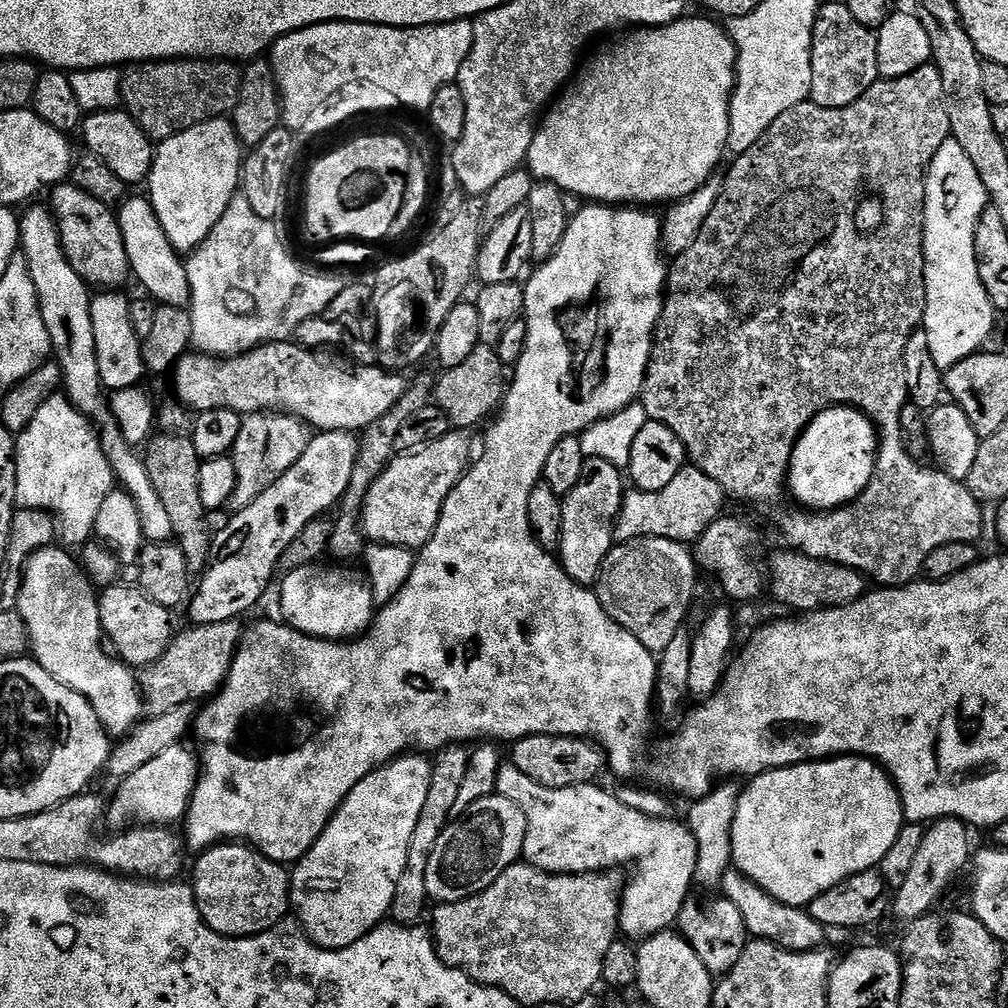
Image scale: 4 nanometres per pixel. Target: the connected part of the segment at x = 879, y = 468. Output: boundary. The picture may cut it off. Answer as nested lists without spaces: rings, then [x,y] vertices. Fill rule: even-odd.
[[[929,62],[922,65],[918,70],[914,70],[910,74],[906,74],[902,78],[894,78],[893,80],[886,80],[879,78],[872,86],[856,102],[850,106],[842,109],[823,109],[811,102],[805,102],[794,106],[794,110],[786,110],[786,114],[782,114],[782,118],[778,118],[774,122],[774,126],[770,126],[770,130],[766,130],[766,134],[754,146],[750,146],[750,150],[739,153],[735,157],[736,161],[732,164],[732,169],[728,172],[728,177],[723,177],[722,187],[720,189],[720,197],[718,202],[714,202],[714,210],[710,210],[710,218],[706,218],[706,222],[702,226],[702,230],[698,234],[698,238],[694,242],[694,246],[690,246],[690,250],[686,250],[680,256],[675,257],[671,261],[670,267],[666,272],[666,295],[664,298],[664,313],[660,316],[660,324],[656,327],[656,338],[652,346],[652,360],[648,364],[648,373],[644,379],[644,389],[640,391],[639,403],[643,404],[649,420],[654,422],[662,422],[662,426],[670,426],[670,430],[674,430],[674,434],[682,442],[687,459],[698,470],[702,470],[706,474],[710,474],[710,478],[714,478],[714,482],[718,482],[718,486],[722,486],[722,490],[729,497],[732,496],[736,500],[745,500],[748,504],[780,504],[786,500],[786,485],[788,482],[788,467],[792,461],[794,454],[794,446],[798,442],[798,438],[806,430],[806,426],[815,416],[820,412],[824,412],[827,408],[835,408],[837,406],[847,406],[849,408],[858,408],[860,411],[867,413],[872,417],[878,432],[878,455],[876,457],[876,473],[872,475],[872,481],[866,486],[866,490],[853,503],[846,504],[842,508],[830,508],[826,512],[819,514],[804,514],[808,516],[799,516],[795,512],[795,507],[788,508],[780,517],[777,518],[776,524],[780,527],[780,532],[784,535],[784,540],[789,549],[793,552],[801,552],[810,558],[818,558],[826,562],[834,562],[838,566],[850,566],[854,570],[863,572],[869,581],[875,582],[877,585],[885,588],[900,588],[903,584],[911,584],[923,573],[924,563],[926,558],[932,551],[938,550],[938,546],[946,546],[946,542],[966,542],[967,544],[976,544],[979,541],[979,536],[985,535],[984,528],[984,511],[979,500],[974,498],[974,494],[970,494],[967,483],[955,480],[948,477],[942,471],[935,467],[925,466],[921,461],[910,458],[910,454],[904,449],[904,443],[900,437],[900,415],[904,409],[905,404],[909,403],[910,397],[908,394],[908,371],[906,370],[906,362],[904,355],[906,354],[906,346],[913,336],[919,331],[919,328],[924,323],[924,314],[926,302],[925,290],[925,274],[924,274],[924,203],[926,202],[926,186],[925,178],[927,175],[927,168],[930,161],[934,158],[934,154],[938,154],[938,150],[942,146],[942,142],[946,142],[952,135],[950,130],[950,117],[946,115],[946,102],[942,98],[942,74],[936,69],[936,65]]]

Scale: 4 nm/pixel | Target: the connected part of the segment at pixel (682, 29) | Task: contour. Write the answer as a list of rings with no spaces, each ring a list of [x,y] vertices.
[[[685,15],[661,28],[633,27],[621,35],[625,36],[617,44],[606,45],[588,65],[585,63],[579,69],[575,79],[563,89],[559,99],[547,109],[546,115],[539,121],[534,138],[530,142],[526,167],[537,181],[553,184],[565,194],[579,196],[588,202],[599,202],[604,206],[656,206],[652,204],[668,206],[677,200],[686,199],[708,180],[713,179],[715,172],[712,171],[719,166],[720,159],[723,158],[728,148],[730,102],[732,92],[736,88],[736,43],[732,41],[731,35],[725,29],[723,32],[719,28],[721,25],[715,19],[705,18],[703,15],[700,15],[701,17],[692,15]]]

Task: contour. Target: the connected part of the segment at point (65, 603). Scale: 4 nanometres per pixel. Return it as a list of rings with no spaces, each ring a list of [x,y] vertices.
[[[59,547],[43,548],[29,558],[15,611],[20,613],[22,622],[26,622],[30,652],[36,663],[46,670],[46,674],[58,678],[62,686],[78,690],[78,694],[92,703],[94,714],[98,714],[109,737],[123,738],[142,719],[137,677],[129,665],[102,654],[97,589],[81,561],[77,557],[75,560],[71,551]]]

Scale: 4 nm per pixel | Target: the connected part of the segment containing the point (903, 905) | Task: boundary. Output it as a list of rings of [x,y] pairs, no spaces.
[[[945,818],[927,825],[924,837],[922,838],[922,846],[918,849],[916,857],[914,857],[910,875],[907,876],[906,882],[902,882],[902,886],[895,889],[894,892],[894,916],[896,912],[896,916],[901,922],[917,920],[920,916],[927,916],[929,912],[933,911],[939,905],[936,903],[947,894],[948,887],[956,880],[956,875],[967,864],[969,867],[970,857],[973,855],[974,847],[972,848],[972,840],[968,837],[968,832],[970,833],[969,825],[965,824],[963,820],[949,820]]]

